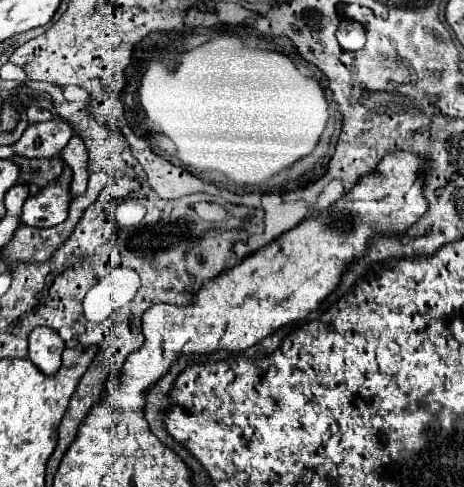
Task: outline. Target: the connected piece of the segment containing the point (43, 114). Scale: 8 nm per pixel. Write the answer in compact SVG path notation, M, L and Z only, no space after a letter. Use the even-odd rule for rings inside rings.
M35 106L28 107L26 115L28 115L28 121L30 123L38 123L38 121L52 119L52 113L50 111Z

